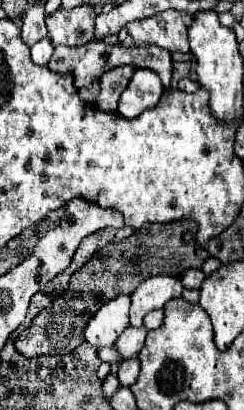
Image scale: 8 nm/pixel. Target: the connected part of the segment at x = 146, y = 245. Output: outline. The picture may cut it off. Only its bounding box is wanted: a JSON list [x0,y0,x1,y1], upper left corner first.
[16,219,210,357]

